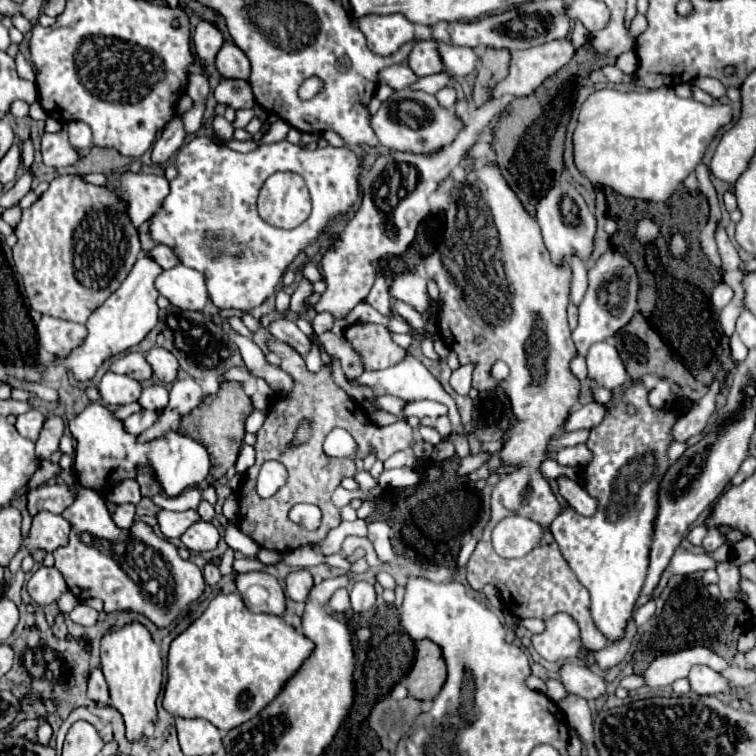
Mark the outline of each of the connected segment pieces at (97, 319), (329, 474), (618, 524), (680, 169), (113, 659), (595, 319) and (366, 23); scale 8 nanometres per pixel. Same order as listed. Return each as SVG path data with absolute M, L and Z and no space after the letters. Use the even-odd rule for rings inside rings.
M142 256L132 272L128 274L128 278L120 284L120 288L102 304L98 306L88 322L86 322L86 340L74 348L74 352L70 352L70 356L60 356L54 358L52 364L64 366L66 370L70 370L74 374L76 380L84 382L84 380L92 380L96 370L100 368L100 364L104 360L108 360L110 356L116 356L124 350L128 350L130 346L136 346L138 342L142 342L142 338L156 326L158 322L158 306L156 306L156 298L158 298L158 290L154 286L156 276L162 272L162 268L148 256Z
M268 340L268 350L280 356L282 370L288 372L294 380L294 388L272 402L268 408L266 420L256 436L256 464L246 472L246 478L238 490L238 518L240 518L240 530L250 536L260 548L276 550L276 552L290 552L300 546L318 544L328 530L336 528L340 524L338 508L332 504L332 492L340 486L340 480L346 476L354 476L354 460L352 458L330 458L322 454L322 440L332 428L346 428L352 438L356 440L358 448L373 448L377 453L377 459L384 462L394 453L406 449L412 444L412 428L406 424L406 420L398 420L390 426L378 426L374 424L362 406L358 406L332 378L332 364L322 366L320 372L312 374L306 370L302 356L294 352L288 344L282 344L280 340ZM302 422L308 422L310 428L314 428L312 436L304 444L294 444L294 434ZM266 460L278 460L288 468L288 482L282 486L272 498L262 500L256 494L256 470ZM294 504L316 504L322 510L322 524L318 530L310 532L304 526L292 522L288 518L288 512Z
M636 382L620 392L620 400L612 406L606 406L604 420L590 428L590 436L586 440L586 446L592 452L592 460L584 466L584 490L598 500L598 508L592 516L582 516L574 508L564 508L554 522L550 524L550 532L554 540L558 542L558 548L562 556L566 558L568 566L578 576L580 584L588 588L592 598L592 620L598 626L598 630L608 640L618 640L632 616L636 598L642 590L642 584L646 580L648 570L648 552L652 544L654 534L654 522L658 514L658 484L662 476L666 474L666 468L670 466L670 460L666 456L672 438L672 426L678 420L678 412L674 410L662 410L648 404L648 388L642 382ZM634 404L636 412L628 414L626 406Z
M658 88L644 92L618 92L598 90L594 92L580 110L578 128L574 132L574 162L586 178L598 186L608 186L626 198L646 202L666 202L676 188L696 170L702 162L710 142L720 128L732 122L732 108L722 102L706 106L692 98L676 96L674 88Z
M132 620L124 626L110 626L100 642L100 658L102 672L110 686L112 706L124 716L126 722L126 738L140 740L144 726L156 720L156 698L162 688L162 658L160 646L154 642L148 628Z
M606 250L596 260L596 266L588 270L588 290L582 304L578 306L578 326L572 330L574 346L582 356L586 356L590 344L614 336L620 328L624 328L632 320L634 312L638 310L636 294L638 294L638 276L632 262L616 250Z
M370 14L356 18L354 22L364 32L368 40L368 48L380 56L390 56L402 44L414 38L414 24L406 20L406 16L402 14L394 14L394 16Z

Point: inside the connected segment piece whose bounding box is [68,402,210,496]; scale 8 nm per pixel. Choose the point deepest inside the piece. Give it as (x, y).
(105, 453)

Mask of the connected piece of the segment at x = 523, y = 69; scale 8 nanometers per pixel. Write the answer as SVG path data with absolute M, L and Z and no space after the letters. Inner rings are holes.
M552 40L538 48L514 50L510 62L510 74L492 88L492 96L528 96L548 76L566 66L574 56L570 40Z

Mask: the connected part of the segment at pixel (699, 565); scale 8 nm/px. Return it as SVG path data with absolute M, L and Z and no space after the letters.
M678 548L676 554L672 556L670 560L670 566L668 570L664 572L658 588L654 590L654 598L664 590L664 586L668 584L670 576L674 574L692 574L692 572L704 572L704 570L710 570L710 568L716 568L716 560L706 556L706 554L694 554L690 550L684 550L684 548Z

